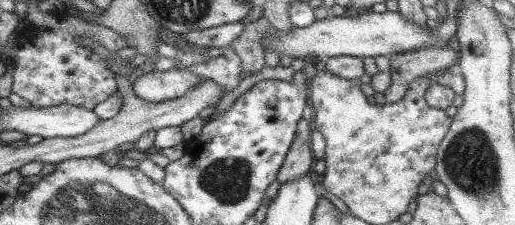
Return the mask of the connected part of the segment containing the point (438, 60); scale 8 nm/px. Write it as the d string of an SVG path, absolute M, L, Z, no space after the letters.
M448 46L421 48L390 57L392 85L384 92L385 104L398 103L409 90L413 78L457 65L460 55Z

